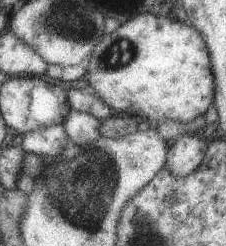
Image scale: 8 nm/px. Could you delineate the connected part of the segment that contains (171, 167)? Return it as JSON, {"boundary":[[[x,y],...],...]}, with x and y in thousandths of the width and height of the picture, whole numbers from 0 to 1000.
{"boundary":[[[814,545],[774,557],[770,581],[743,593],[730,675],[761,711],[823,720],[858,703],[894,650],[916,581],[863,545]]]}

